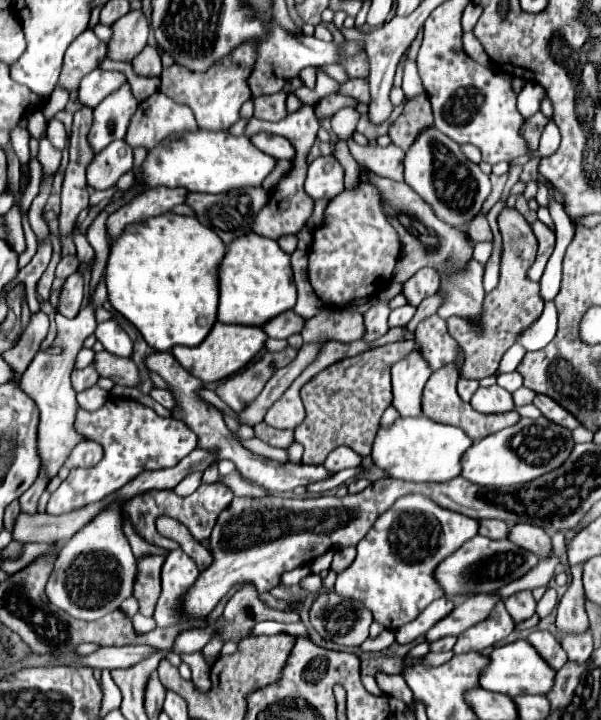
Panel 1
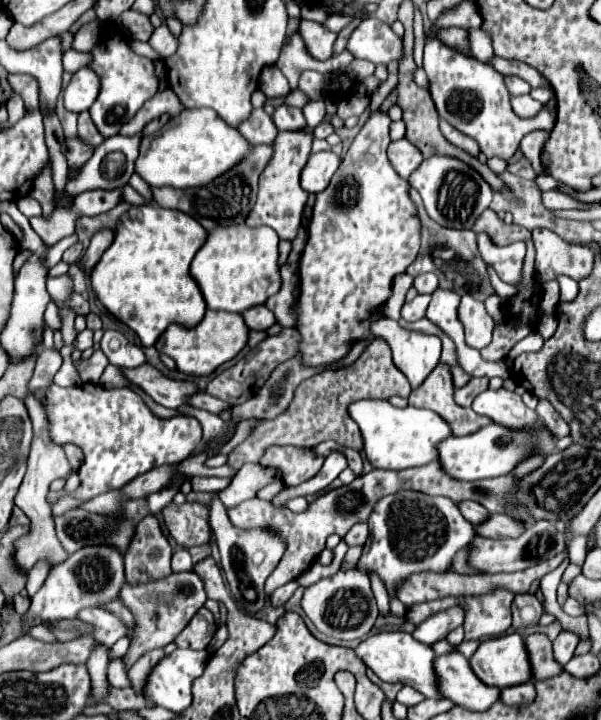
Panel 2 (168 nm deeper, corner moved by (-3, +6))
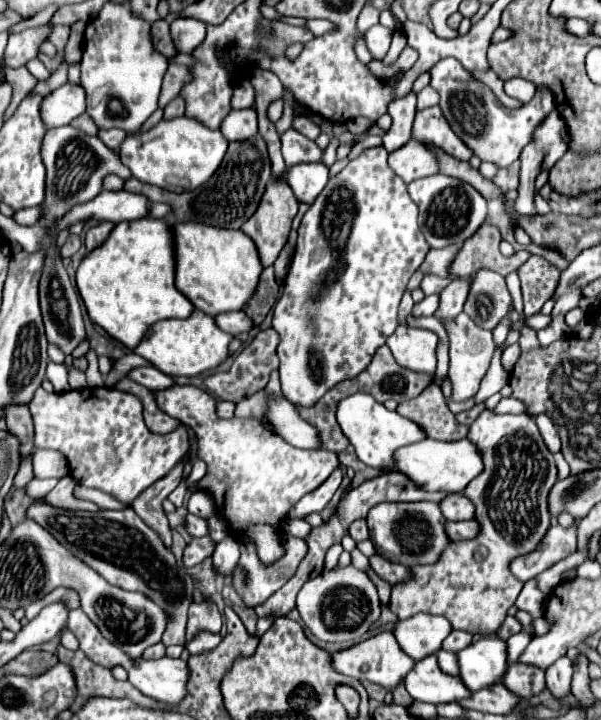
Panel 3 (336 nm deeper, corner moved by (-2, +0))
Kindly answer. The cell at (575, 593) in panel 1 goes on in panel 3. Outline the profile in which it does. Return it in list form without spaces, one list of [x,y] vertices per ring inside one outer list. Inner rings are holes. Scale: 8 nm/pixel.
[[[561,657],[559,661],[555,661],[555,665],[551,665],[545,671],[547,689],[551,691],[551,695],[555,699],[565,699],[569,695],[571,675],[573,675],[573,667],[571,667],[571,661],[567,657]]]

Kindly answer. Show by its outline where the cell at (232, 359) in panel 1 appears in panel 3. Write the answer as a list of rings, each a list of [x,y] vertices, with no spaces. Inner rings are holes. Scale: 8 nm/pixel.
[[[199,309],[191,313],[187,319],[163,319],[151,325],[141,339],[141,343],[133,349],[133,353],[147,359],[161,373],[171,377],[195,377],[209,369],[219,367],[227,359],[227,347],[233,339],[229,333],[223,333],[215,327],[215,319]]]

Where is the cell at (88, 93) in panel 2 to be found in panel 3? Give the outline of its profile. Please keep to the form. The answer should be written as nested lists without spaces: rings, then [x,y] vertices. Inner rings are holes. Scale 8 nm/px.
[[[65,83],[59,89],[55,89],[51,95],[43,97],[41,121],[45,129],[55,129],[55,127],[69,125],[83,111],[85,111],[83,87]]]

